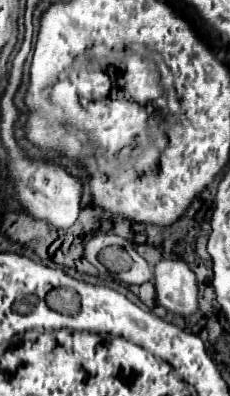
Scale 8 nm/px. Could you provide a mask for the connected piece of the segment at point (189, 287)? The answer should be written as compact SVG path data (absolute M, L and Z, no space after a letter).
M160 261L154 267L154 285L158 303L176 315L192 315L198 311L196 275L184 261Z

